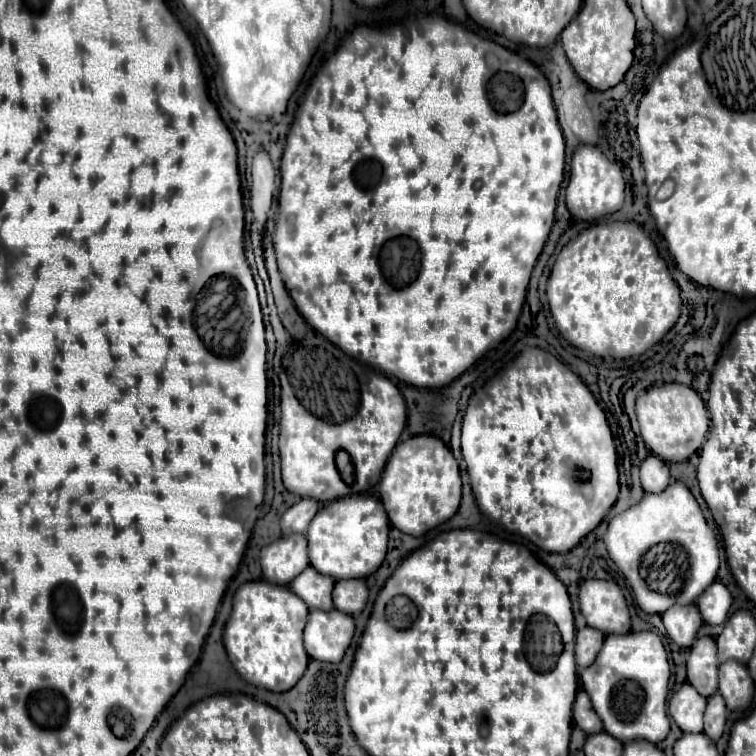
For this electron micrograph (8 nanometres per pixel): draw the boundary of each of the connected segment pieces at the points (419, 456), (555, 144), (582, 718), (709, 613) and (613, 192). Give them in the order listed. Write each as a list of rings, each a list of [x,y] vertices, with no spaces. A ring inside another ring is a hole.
[[[428,434],[412,436],[394,448],[384,468],[378,492],[388,512],[390,524],[404,534],[420,536],[456,514],[462,498],[458,462],[440,438]]]
[[[427,15],[427,16],[426,16],[426,20],[425,20],[425,16],[423,16],[423,17],[421,17],[421,19],[423,19],[423,20],[420,20],[420,22],[419,22],[419,23],[414,23],[414,22],[412,22],[412,23],[410,23],[410,26],[408,26],[408,25],[407,25],[407,24],[402,24],[402,23],[399,23],[399,24],[395,24],[395,25],[393,25],[393,26],[391,26],[391,27],[390,27],[390,28],[388,28],[388,29],[386,29],[386,34],[385,34],[385,31],[384,31],[384,30],[383,30],[383,29],[373,29],[373,28],[369,28],[369,27],[367,27],[367,26],[356,26],[356,27],[355,27],[355,28],[354,28],[354,29],[353,29],[353,30],[352,30],[352,31],[351,31],[351,32],[350,32],[350,33],[349,33],[349,34],[348,34],[348,36],[347,36],[347,37],[346,37],[346,38],[345,38],[345,39],[344,39],[344,40],[343,40],[343,41],[344,41],[344,42],[342,42],[342,45],[339,45],[339,47],[338,47],[338,48],[337,48],[337,49],[336,49],[336,50],[335,50],[335,52],[334,52],[334,53],[333,53],[333,54],[332,54],[332,55],[331,55],[331,56],[330,56],[330,57],[328,57],[328,58],[327,58],[327,59],[326,59],[326,60],[325,60],[325,61],[324,61],[324,62],[323,62],[323,64],[322,64],[322,66],[321,66],[321,67],[320,67],[320,69],[319,69],[319,70],[318,70],[318,72],[317,72],[317,73],[316,73],[316,75],[315,75],[315,76],[314,76],[314,77],[313,77],[313,79],[312,79],[312,81],[311,81],[311,83],[310,83],[310,85],[309,85],[309,87],[308,87],[308,89],[307,89],[307,92],[306,92],[306,96],[305,96],[305,99],[304,99],[304,101],[303,101],[303,102],[302,102],[302,103],[301,103],[301,104],[300,104],[300,105],[299,105],[299,107],[298,107],[298,110],[297,110],[297,112],[296,112],[296,120],[294,120],[294,124],[292,124],[292,128],[290,128],[290,132],[288,132],[288,140],[286,140],[286,148],[284,148],[284,156],[282,156],[282,166],[280,166],[280,174],[282,174],[282,186],[280,186],[280,200],[278,200],[278,204],[280,204],[280,212],[278,212],[278,220],[276,220],[276,230],[274,230],[274,234],[272,234],[272,242],[274,242],[274,252],[276,252],[276,258],[278,258],[278,268],[280,268],[280,272],[282,272],[282,280],[284,280],[284,284],[286,284],[286,288],[288,288],[288,290],[290,290],[290,296],[292,296],[292,300],[294,300],[294,304],[296,304],[296,308],[298,308],[298,312],[300,312],[300,314],[302,314],[302,318],[304,318],[304,320],[306,320],[306,322],[308,322],[308,324],[310,324],[310,326],[312,326],[312,328],[314,328],[314,330],[318,330],[318,333],[320,333],[320,334],[322,334],[322,336],[324,336],[324,338],[327,338],[327,339],[328,339],[328,340],[330,340],[330,342],[331,342],[331,343],[332,343],[332,344],[334,344],[334,345],[335,345],[335,346],[340,346],[340,350],[344,350],[344,352],[346,352],[346,354],[348,354],[348,356],[352,356],[352,358],[356,358],[356,360],[360,360],[360,362],[366,362],[366,364],[374,364],[374,368],[378,368],[378,370],[382,370],[382,372],[384,372],[384,374],[386,374],[386,376],[394,376],[394,378],[398,378],[398,380],[402,380],[402,382],[406,382],[406,384],[412,384],[412,386],[420,386],[420,388],[442,388],[442,386],[446,386],[446,384],[448,384],[448,382],[452,382],[452,380],[454,380],[454,378],[458,378],[458,376],[460,376],[460,374],[464,374],[464,372],[466,372],[466,370],[468,370],[468,368],[470,368],[470,366],[472,366],[472,364],[474,364],[474,362],[476,362],[476,360],[478,360],[478,358],[482,358],[482,356],[484,356],[484,354],[486,354],[486,352],[488,352],[488,350],[490,350],[490,348],[492,348],[492,346],[494,346],[494,344],[498,344],[498,342],[502,342],[502,340],[504,340],[504,338],[508,338],[508,336],[510,336],[510,332],[512,332],[512,330],[514,330],[514,328],[516,328],[516,322],[518,322],[518,316],[520,316],[520,312],[522,312],[522,304],[524,304],[524,298],[526,298],[526,290],[528,290],[528,282],[530,282],[530,274],[532,274],[532,270],[534,270],[534,264],[536,264],[536,260],[538,260],[538,256],[540,256],[540,252],[542,252],[542,248],[544,248],[544,244],[546,244],[546,240],[548,240],[548,234],[550,234],[550,228],[552,228],[552,224],[554,224],[554,210],[556,210],[556,196],[558,196],[558,190],[560,190],[560,184],[562,184],[562,180],[564,180],[564,174],[565,174],[565,148],[566,148],[566,146],[565,146],[565,141],[564,141],[564,136],[562,136],[562,130],[560,130],[560,124],[559,124],[559,122],[556,122],[556,120],[558,120],[558,118],[557,118],[557,113],[556,113],[556,110],[554,110],[554,102],[552,102],[552,96],[550,96],[550,84],[548,84],[548,80],[546,80],[546,78],[544,78],[544,74],[542,74],[542,72],[540,72],[540,70],[538,70],[538,68],[536,68],[536,66],[534,66],[534,64],[532,64],[532,62],[530,62],[530,61],[528,61],[528,60],[526,60],[526,59],[525,59],[525,58],[523,58],[523,57],[521,57],[521,56],[520,56],[520,55],[519,55],[519,54],[517,54],[517,53],[515,53],[515,52],[512,52],[512,51],[510,51],[510,50],[507,50],[507,49],[506,49],[506,48],[504,48],[504,47],[502,47],[502,46],[500,46],[500,45],[498,45],[498,44],[496,44],[496,43],[494,43],[494,42],[492,42],[492,41],[490,41],[490,40],[487,40],[487,39],[484,39],[484,38],[478,38],[478,35],[477,35],[477,34],[474,34],[474,32],[470,32],[470,30],[468,30],[468,29],[467,29],[467,28],[465,28],[465,27],[464,27],[464,26],[462,26],[462,25],[460,25],[460,24],[456,24],[456,23],[455,23],[455,22],[454,22],[454,21],[453,21],[453,20],[450,20],[450,19],[449,19],[449,18],[446,18],[446,17],[443,17],[443,16],[436,16],[436,15],[435,15],[435,16],[434,16],[434,17],[432,17],[432,16],[429,16],[429,15]],[[450,44],[454,44],[454,46],[456,46],[456,50],[454,50],[454,48],[452,48],[452,50],[450,50],[450,48],[446,48],[446,46],[450,46]],[[498,72],[510,72],[510,74],[514,74],[514,76],[518,76],[518,78],[520,78],[520,80],[522,80],[522,84],[524,84],[524,94],[522,94],[522,98],[516,98],[516,108],[512,108],[512,112],[514,112],[514,110],[518,110],[518,106],[520,106],[520,104],[522,104],[522,106],[520,106],[520,110],[518,110],[518,112],[514,112],[514,114],[498,114],[498,112],[496,112],[496,110],[494,110],[494,108],[492,108],[492,106],[490,106],[490,101],[489,101],[489,99],[488,99],[488,97],[487,97],[487,91],[486,91],[486,84],[487,84],[487,83],[488,83],[488,81],[489,81],[489,80],[490,80],[490,79],[491,79],[491,78],[492,78],[492,77],[493,77],[493,76],[494,76],[494,75],[495,75],[495,74],[498,74]],[[406,244],[412,244],[412,254],[404,254],[404,246],[406,246]],[[384,246],[392,246],[392,250],[394,250],[394,252],[392,252],[392,258],[390,258],[390,264],[392,264],[392,266],[394,266],[394,268],[396,268],[396,270],[394,270],[394,276],[392,276],[392,278],[388,278],[388,276],[390,276],[390,274],[384,274],[384,272],[382,272],[382,250],[384,250]]]
[[[584,690],[578,692],[574,702],[574,722],[580,726],[586,734],[598,734],[602,732],[602,722],[598,714],[592,710],[592,702]]]
[[[714,582],[696,600],[696,606],[698,606],[698,610],[700,610],[700,614],[702,614],[702,618],[704,618],[706,624],[718,626],[728,616],[728,610],[732,606],[732,596],[730,596],[728,588],[722,582]]]
[[[580,144],[572,156],[570,184],[566,188],[566,206],[574,220],[596,222],[606,214],[614,214],[624,204],[624,178],[622,170],[610,162],[596,146]]]

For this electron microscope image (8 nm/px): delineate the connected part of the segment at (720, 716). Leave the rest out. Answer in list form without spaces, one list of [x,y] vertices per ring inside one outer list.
[[[714,694],[708,698],[706,714],[704,714],[704,734],[712,738],[714,742],[724,734],[726,726],[726,704],[720,694]]]

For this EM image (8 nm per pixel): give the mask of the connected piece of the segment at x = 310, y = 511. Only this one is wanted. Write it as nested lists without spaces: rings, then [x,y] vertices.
[[[302,498],[300,502],[296,502],[294,506],[290,506],[282,520],[280,520],[280,526],[282,526],[282,534],[288,536],[288,534],[304,534],[308,530],[308,524],[310,520],[316,516],[318,512],[318,502],[312,500],[312,498]]]

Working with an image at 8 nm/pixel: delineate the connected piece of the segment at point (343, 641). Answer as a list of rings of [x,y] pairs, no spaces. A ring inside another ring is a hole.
[[[336,608],[328,612],[312,610],[308,616],[308,624],[304,628],[304,648],[310,654],[310,658],[316,658],[320,662],[340,662],[344,658],[346,648],[350,646],[352,636],[354,636],[354,618],[350,614],[344,614]]]

